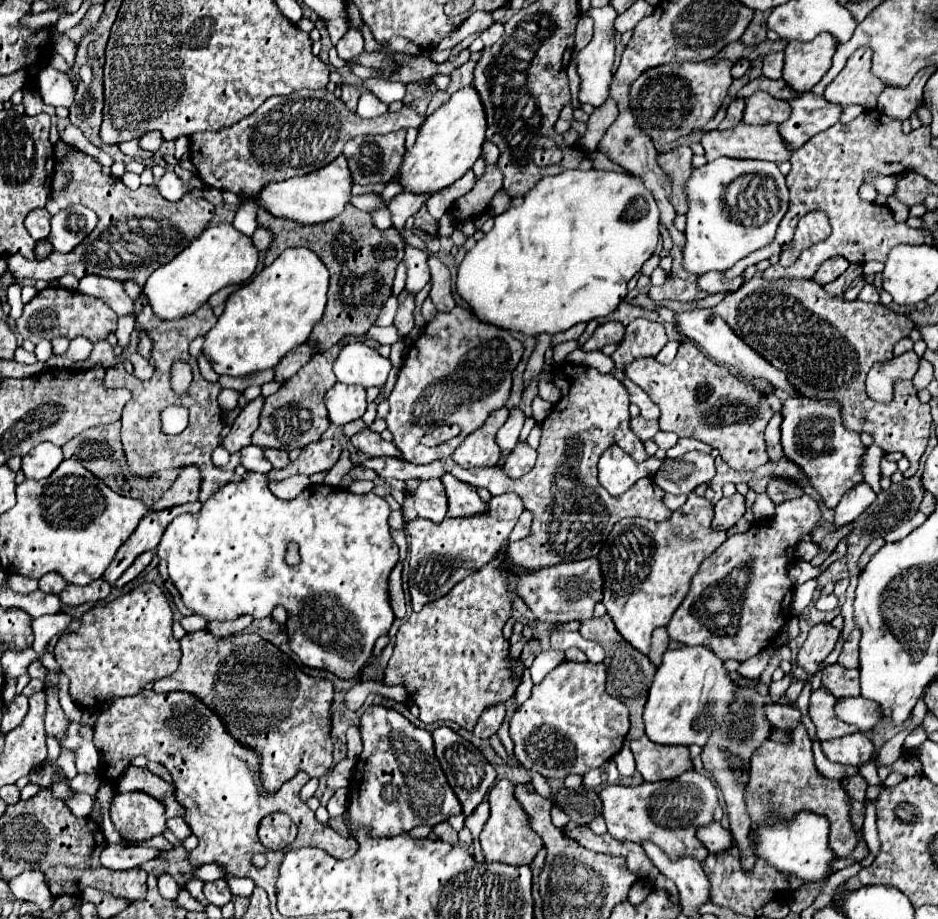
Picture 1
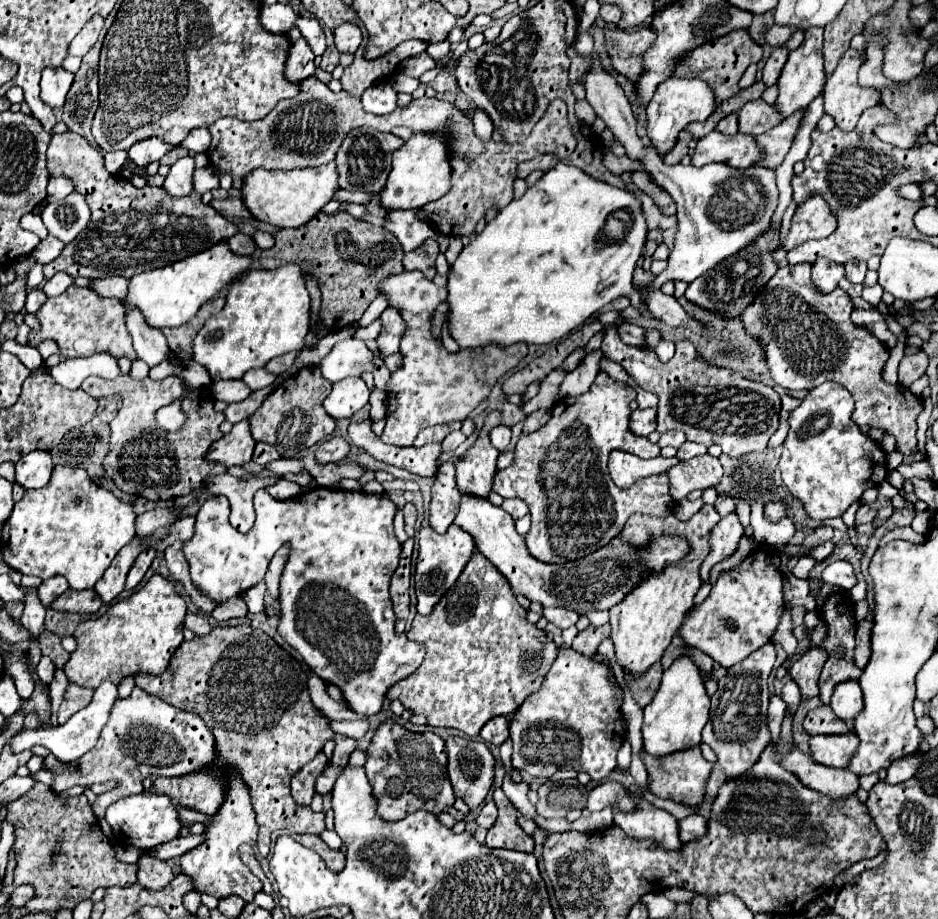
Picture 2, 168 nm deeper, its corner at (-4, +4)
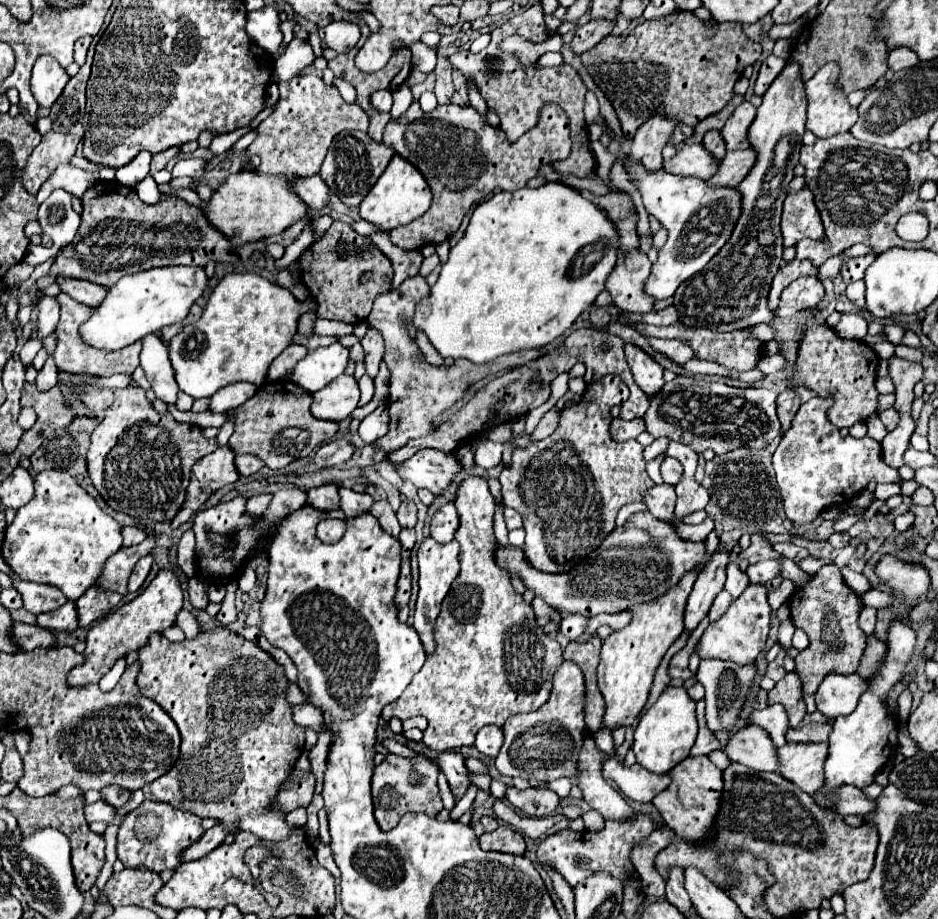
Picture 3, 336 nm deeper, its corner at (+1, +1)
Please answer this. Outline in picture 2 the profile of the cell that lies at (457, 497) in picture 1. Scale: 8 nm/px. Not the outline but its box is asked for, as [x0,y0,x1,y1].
[455,494,691,614]

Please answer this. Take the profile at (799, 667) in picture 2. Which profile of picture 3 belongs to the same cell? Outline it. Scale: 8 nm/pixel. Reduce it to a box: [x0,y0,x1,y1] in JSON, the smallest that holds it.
[768,671,806,727]

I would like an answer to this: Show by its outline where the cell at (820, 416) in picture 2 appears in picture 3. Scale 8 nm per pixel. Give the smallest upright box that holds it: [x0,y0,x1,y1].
[772,397,898,523]

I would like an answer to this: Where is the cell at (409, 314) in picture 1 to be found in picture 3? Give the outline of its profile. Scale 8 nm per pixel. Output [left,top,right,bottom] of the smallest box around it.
[360,327,384,377]

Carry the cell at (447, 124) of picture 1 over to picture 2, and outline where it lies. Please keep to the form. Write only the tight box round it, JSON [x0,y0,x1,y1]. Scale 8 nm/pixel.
[379,134,451,210]

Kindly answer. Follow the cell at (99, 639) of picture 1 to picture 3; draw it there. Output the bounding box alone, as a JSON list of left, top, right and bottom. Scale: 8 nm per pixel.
[68,569,182,687]

